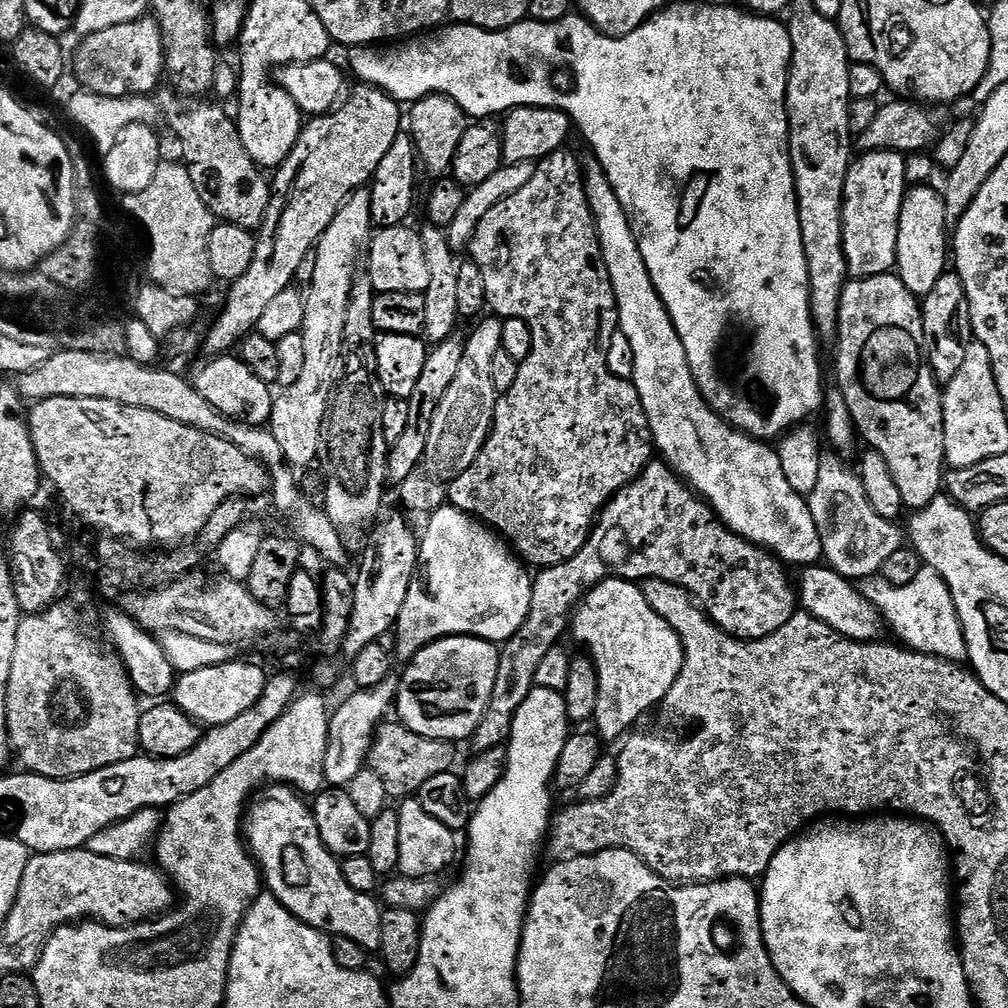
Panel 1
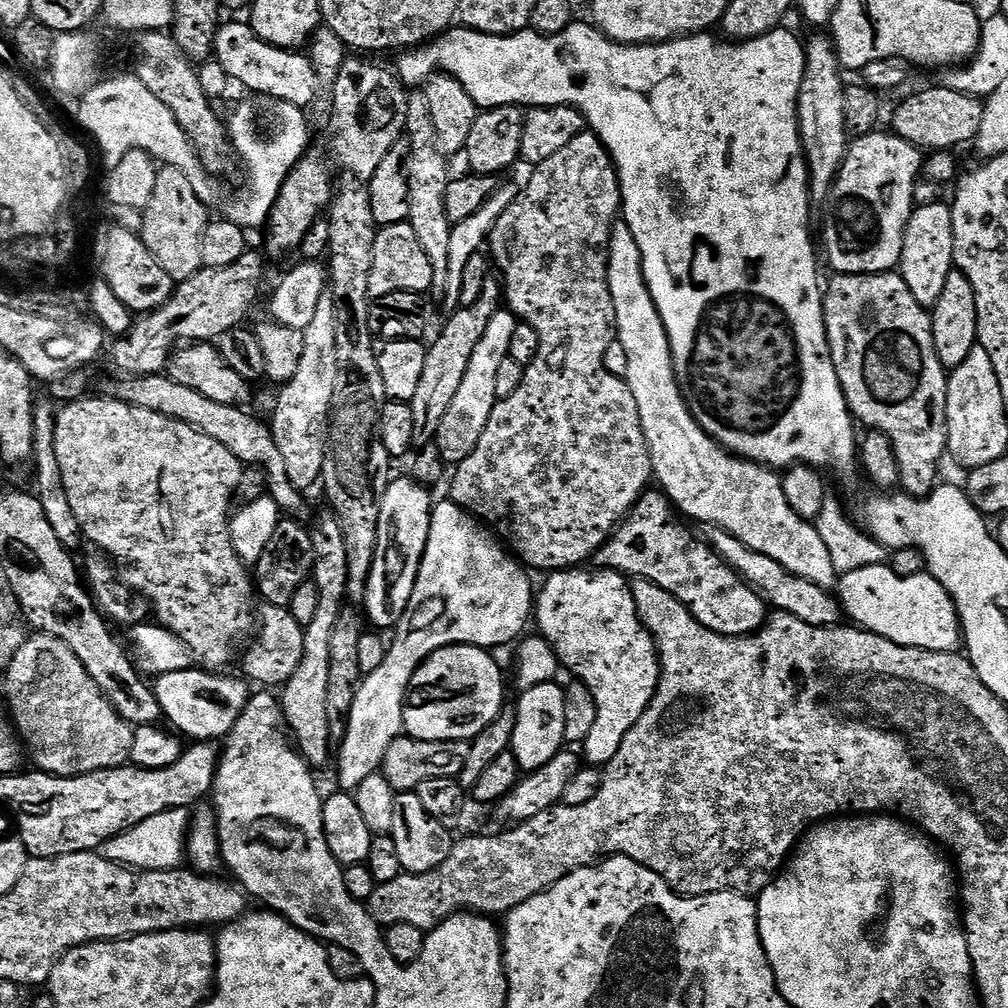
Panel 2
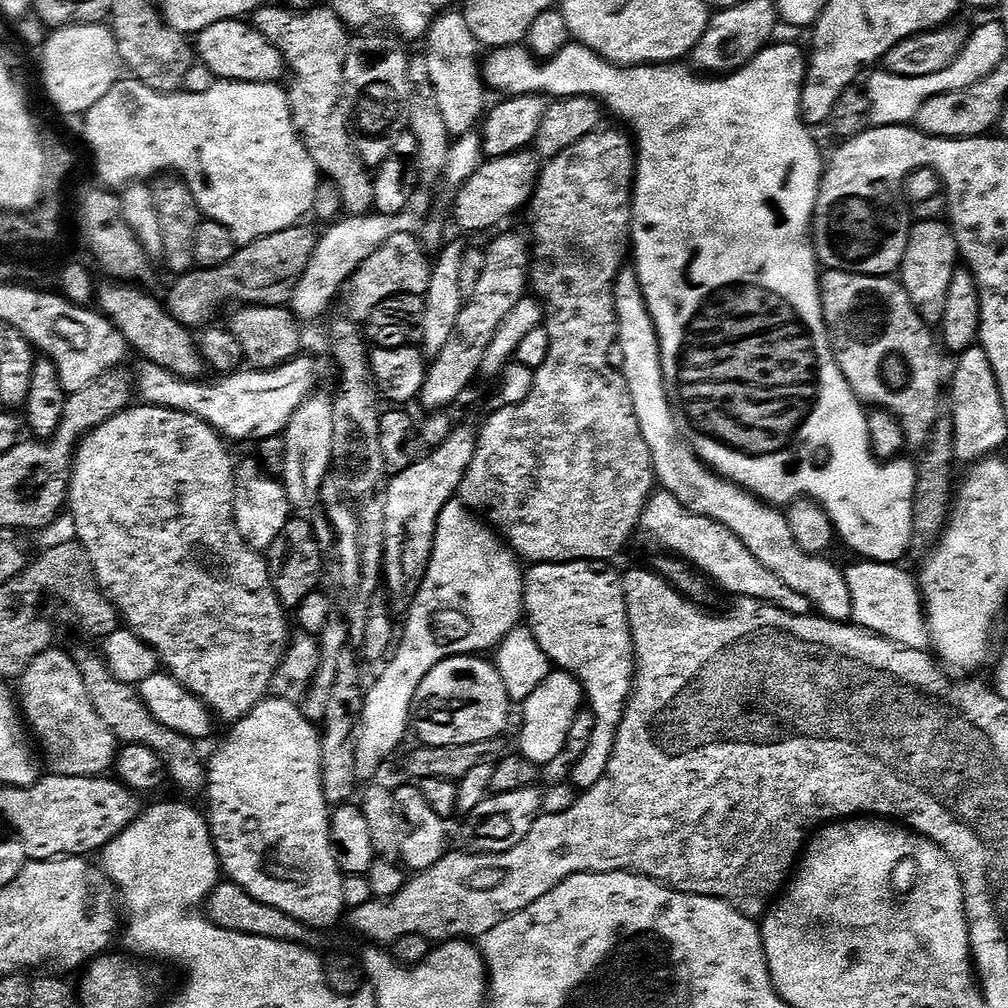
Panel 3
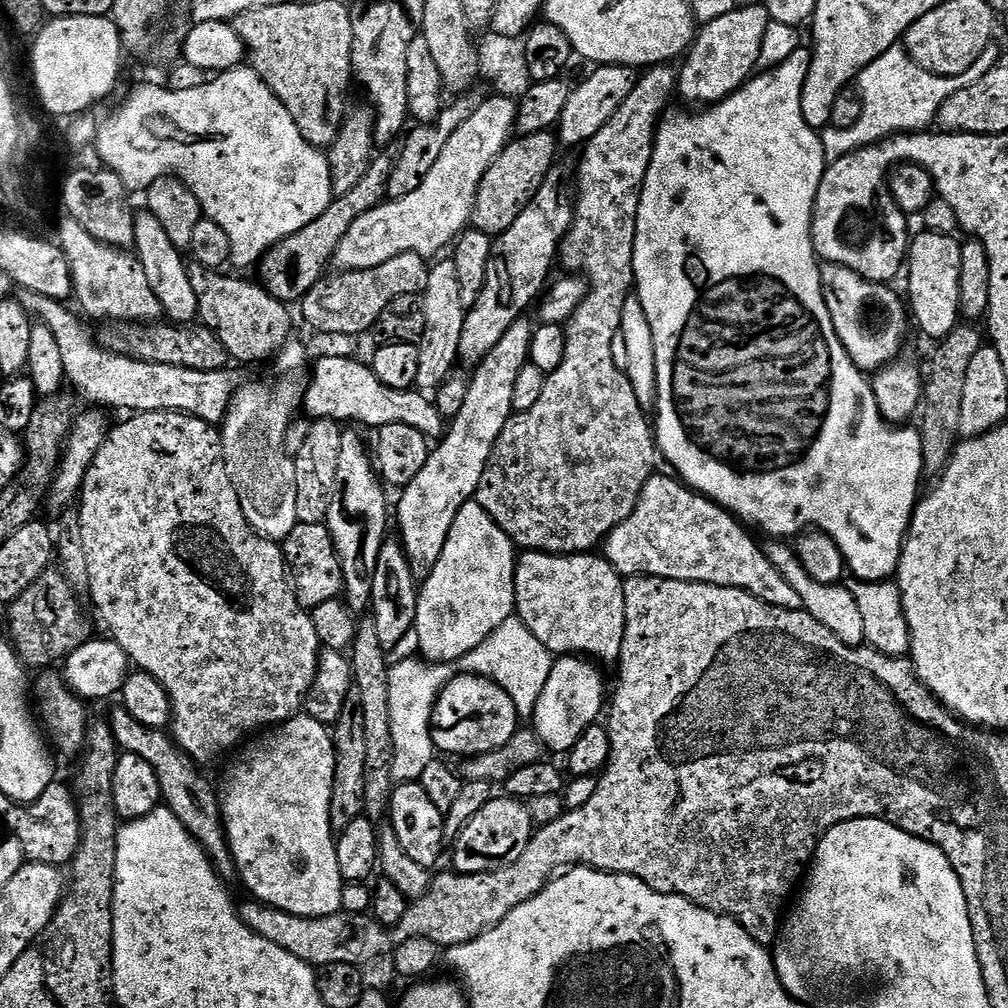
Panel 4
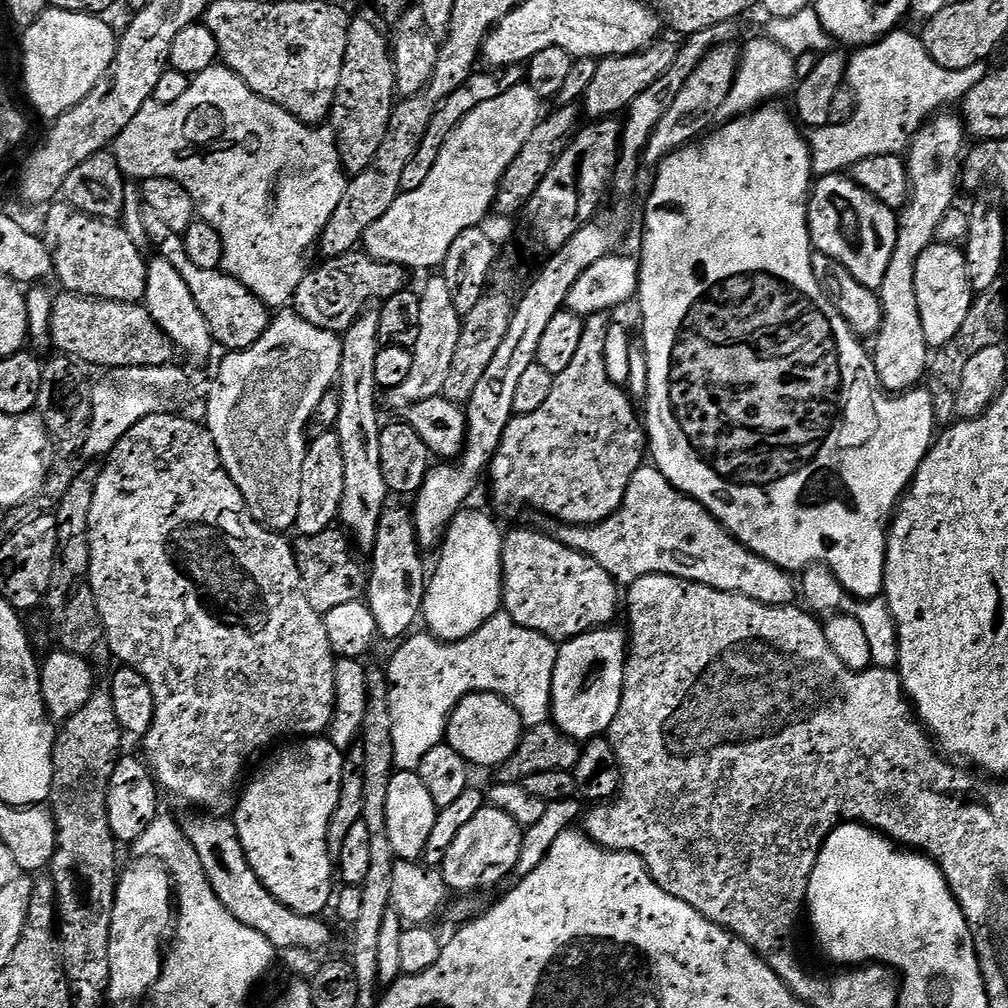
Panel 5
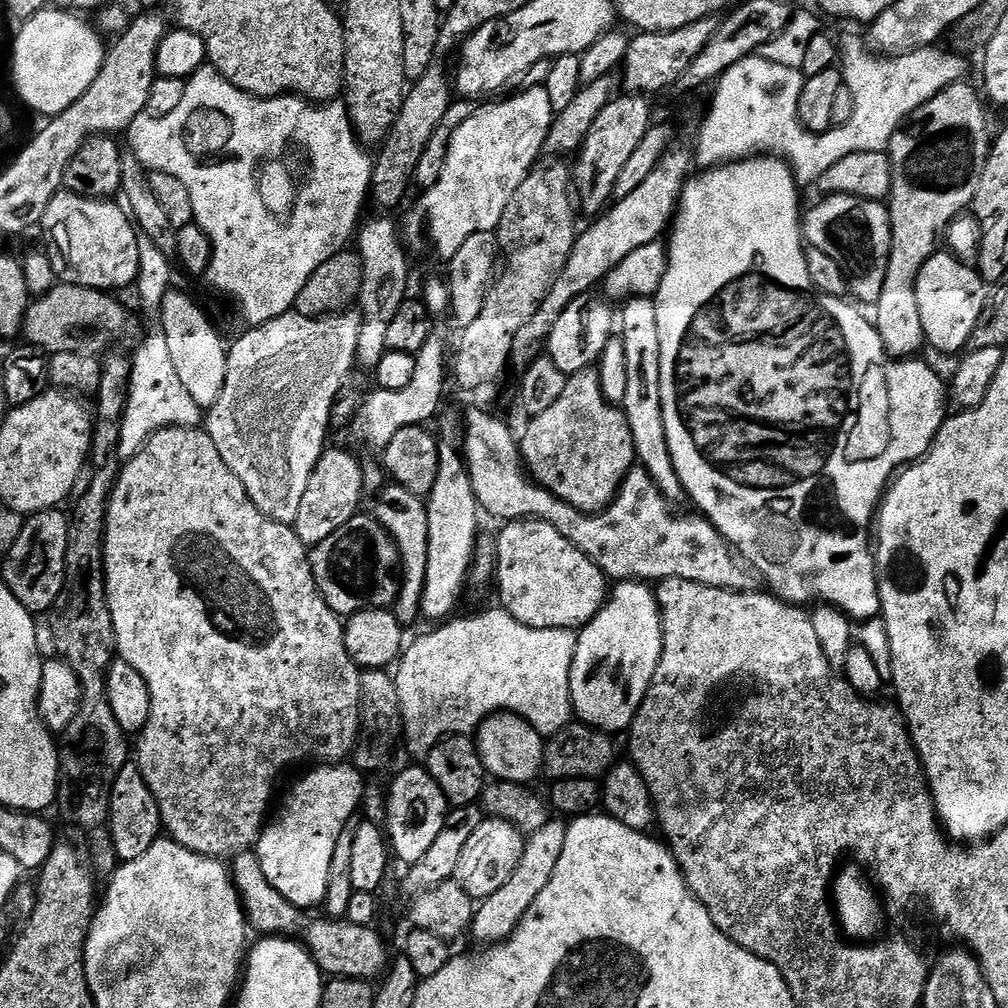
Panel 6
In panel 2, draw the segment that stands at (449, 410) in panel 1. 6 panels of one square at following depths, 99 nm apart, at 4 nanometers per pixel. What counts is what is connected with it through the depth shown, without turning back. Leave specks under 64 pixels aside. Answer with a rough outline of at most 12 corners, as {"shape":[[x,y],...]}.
{"shape":[[496,312],[434,443],[445,465],[478,446],[517,323]]}

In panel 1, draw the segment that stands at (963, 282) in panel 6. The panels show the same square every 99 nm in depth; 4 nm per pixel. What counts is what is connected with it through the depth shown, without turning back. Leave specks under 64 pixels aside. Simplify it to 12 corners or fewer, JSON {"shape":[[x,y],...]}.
{"shape":[[904,193],[895,275],[918,298],[949,267],[944,197]]}

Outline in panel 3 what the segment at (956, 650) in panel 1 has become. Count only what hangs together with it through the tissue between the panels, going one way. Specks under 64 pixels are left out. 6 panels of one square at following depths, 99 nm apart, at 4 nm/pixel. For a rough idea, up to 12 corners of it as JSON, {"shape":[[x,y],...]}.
{"shape":[[866,559],[844,572],[852,620],[927,649],[917,577]]}

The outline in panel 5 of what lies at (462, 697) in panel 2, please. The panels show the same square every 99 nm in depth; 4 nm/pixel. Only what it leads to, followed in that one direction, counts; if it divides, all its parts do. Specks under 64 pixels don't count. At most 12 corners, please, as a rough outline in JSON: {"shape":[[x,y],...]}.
{"shape":[[492,692],[460,700],[446,743],[495,770],[521,751],[524,719]]}

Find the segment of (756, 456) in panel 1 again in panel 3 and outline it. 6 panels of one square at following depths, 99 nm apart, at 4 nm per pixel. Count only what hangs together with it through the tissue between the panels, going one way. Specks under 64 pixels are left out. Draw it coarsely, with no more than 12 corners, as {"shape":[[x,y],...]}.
{"shape":[[635,267],[617,343],[659,487],[726,526],[824,619],[851,621],[844,572],[804,552],[779,507],[684,440]]}

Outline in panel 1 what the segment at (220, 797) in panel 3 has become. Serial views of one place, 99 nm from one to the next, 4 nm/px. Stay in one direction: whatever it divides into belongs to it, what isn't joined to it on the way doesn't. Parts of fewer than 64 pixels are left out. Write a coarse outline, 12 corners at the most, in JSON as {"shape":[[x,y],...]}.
{"shape":[[265,787],[242,839],[263,887],[379,953],[381,901],[346,884],[309,801]]}

